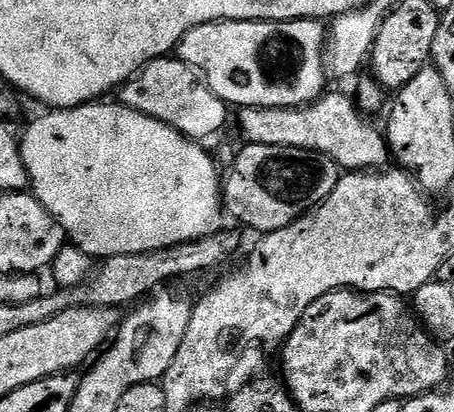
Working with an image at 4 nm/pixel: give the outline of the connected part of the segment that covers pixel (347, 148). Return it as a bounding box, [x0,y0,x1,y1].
[239,94,390,172]

